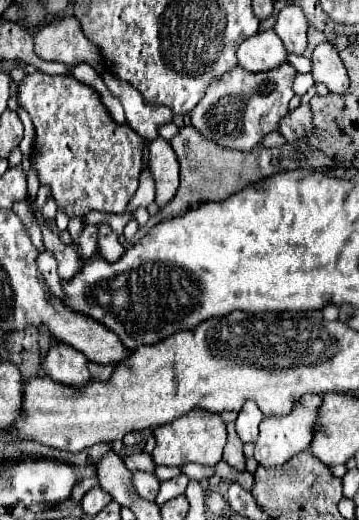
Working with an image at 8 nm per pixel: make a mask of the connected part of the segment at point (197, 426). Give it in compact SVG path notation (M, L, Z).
M194 410L192 414L178 418L176 422L170 422L168 426L154 428L156 446L152 450L152 458L158 466L184 466L188 462L196 464L218 464L222 460L222 448L226 444L226 424L220 418L220 414L202 416L200 410Z

